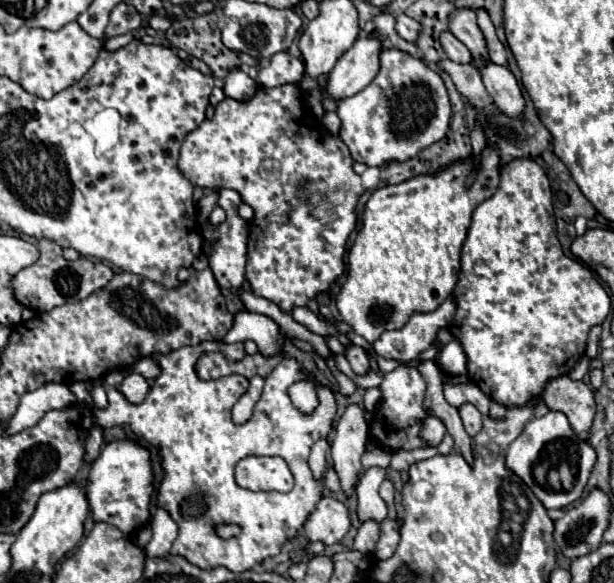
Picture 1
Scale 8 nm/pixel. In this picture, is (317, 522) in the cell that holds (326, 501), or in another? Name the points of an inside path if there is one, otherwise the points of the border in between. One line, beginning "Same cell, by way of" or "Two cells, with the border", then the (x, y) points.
Same cell, by way of (323, 510)

